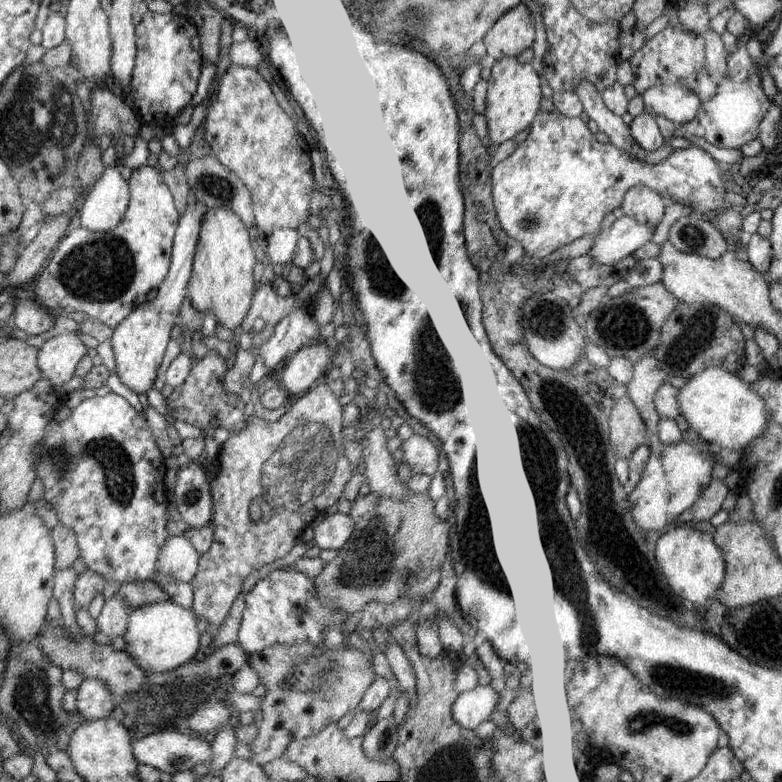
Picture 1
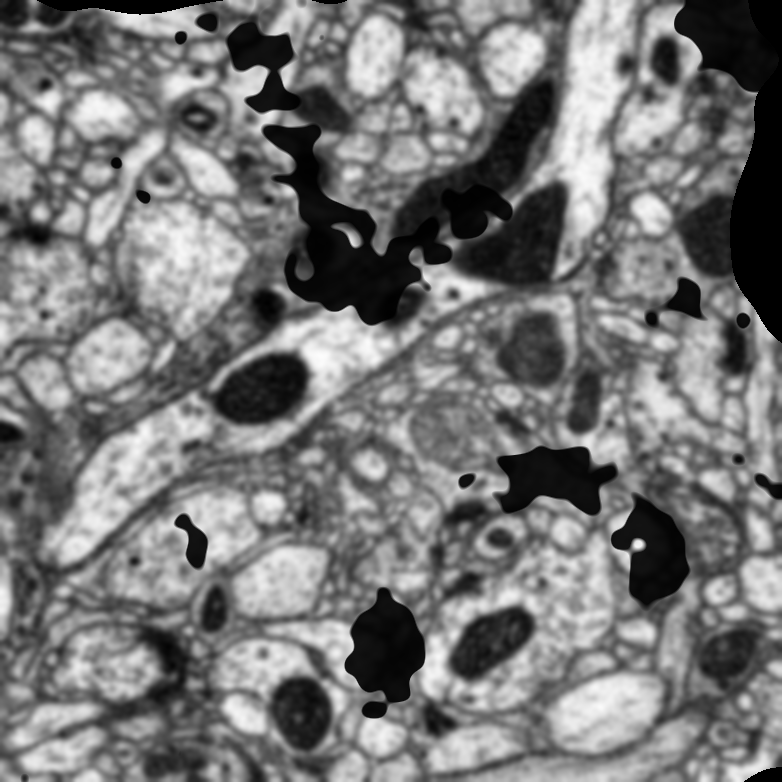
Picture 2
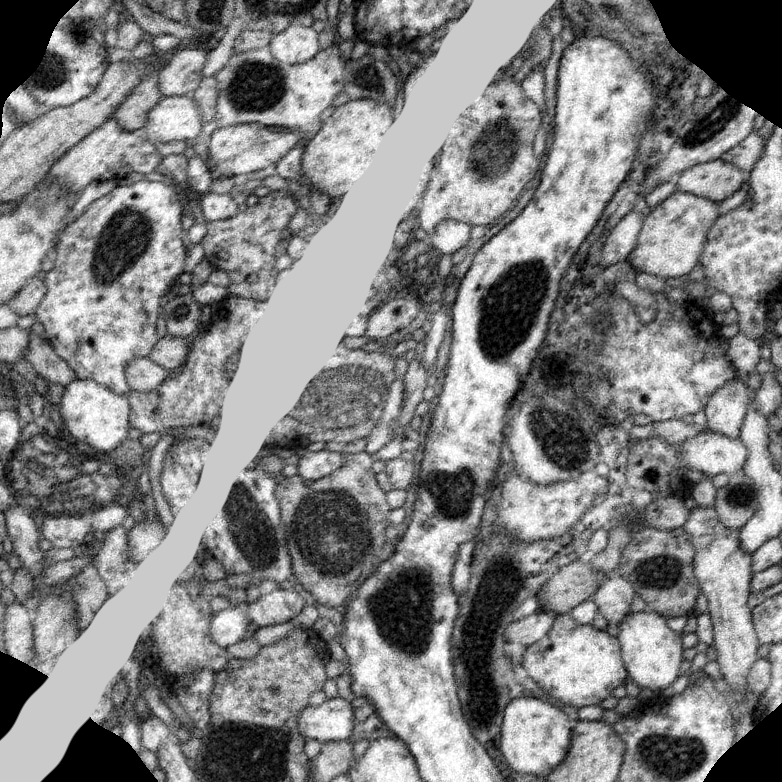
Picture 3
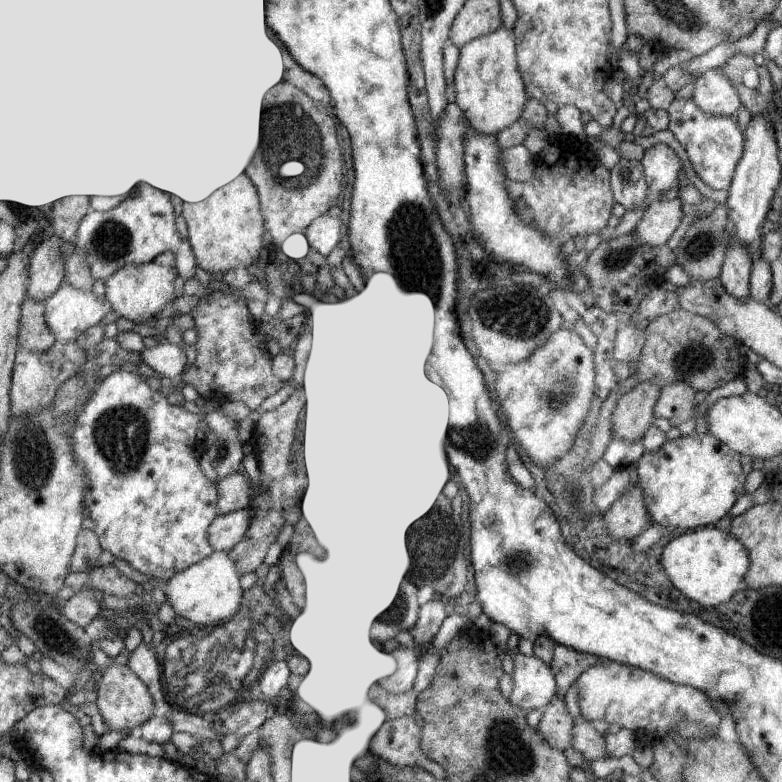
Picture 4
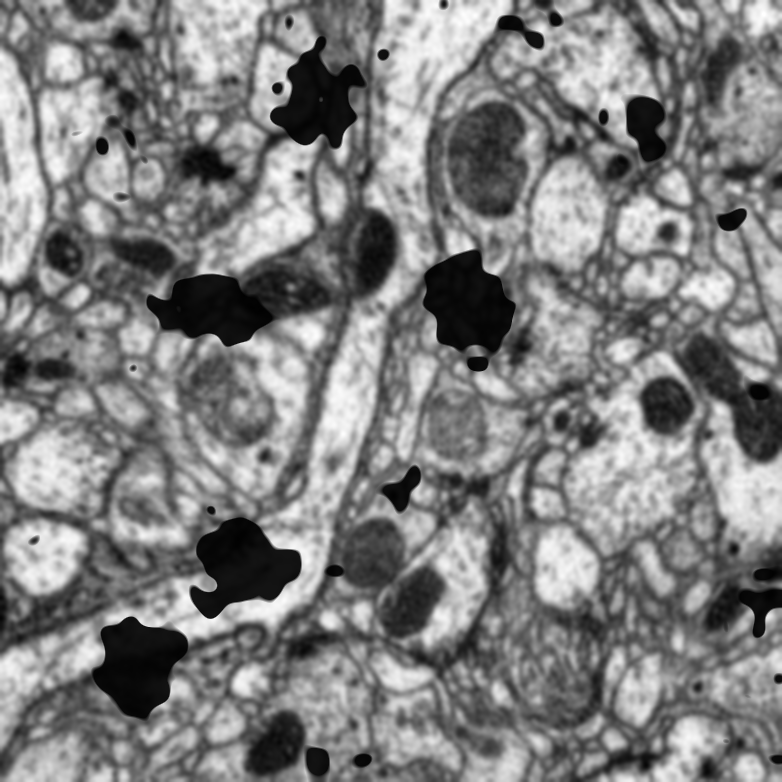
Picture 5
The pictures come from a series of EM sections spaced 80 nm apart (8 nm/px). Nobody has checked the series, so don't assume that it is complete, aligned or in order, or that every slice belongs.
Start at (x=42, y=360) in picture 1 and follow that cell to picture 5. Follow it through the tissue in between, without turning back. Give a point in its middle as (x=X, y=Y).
(x=712, y=289)

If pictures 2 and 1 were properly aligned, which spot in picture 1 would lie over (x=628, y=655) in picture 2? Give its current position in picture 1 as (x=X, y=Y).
(x=63, y=583)

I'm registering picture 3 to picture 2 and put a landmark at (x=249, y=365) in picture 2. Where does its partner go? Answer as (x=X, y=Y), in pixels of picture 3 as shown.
(x=533, y=315)

